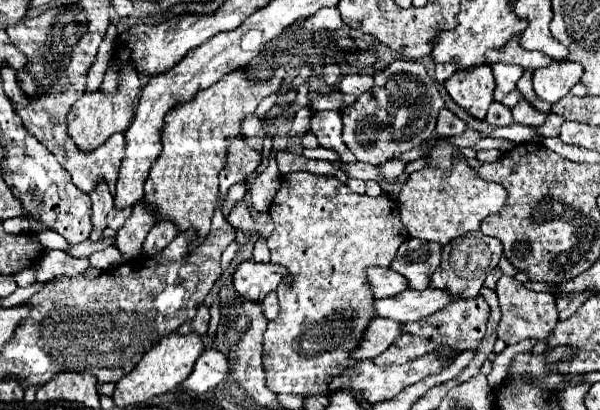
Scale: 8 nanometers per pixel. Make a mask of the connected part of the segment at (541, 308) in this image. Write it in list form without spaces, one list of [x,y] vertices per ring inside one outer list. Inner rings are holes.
[[[503,275],[497,281],[497,295],[499,295],[499,307],[501,307],[501,321],[499,321],[499,329],[497,329],[497,337],[503,339],[507,345],[519,343],[527,337],[533,339],[545,339],[555,323],[557,323],[557,309],[555,309],[555,297],[549,293],[535,293],[531,289],[527,289],[521,281],[517,281],[515,277]]]

